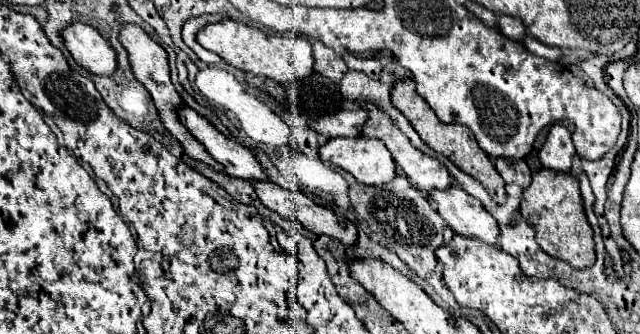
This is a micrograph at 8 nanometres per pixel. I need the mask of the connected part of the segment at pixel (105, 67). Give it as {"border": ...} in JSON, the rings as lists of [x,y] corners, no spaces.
{"border":[[[74,22],[64,28],[60,36],[78,66],[94,74],[112,74],[116,70],[116,54],[112,46],[92,26]]]}

